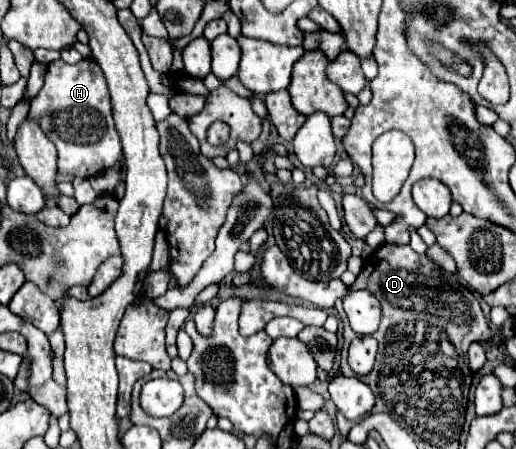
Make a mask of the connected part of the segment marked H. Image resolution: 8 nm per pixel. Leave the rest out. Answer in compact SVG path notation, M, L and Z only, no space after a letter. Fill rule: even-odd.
M84 58L78 64L66 64L64 60L50 62L44 86L30 102L28 118L36 118L58 148L58 172L62 176L90 178L100 170L112 168L122 154L108 86L100 66L90 58Z

